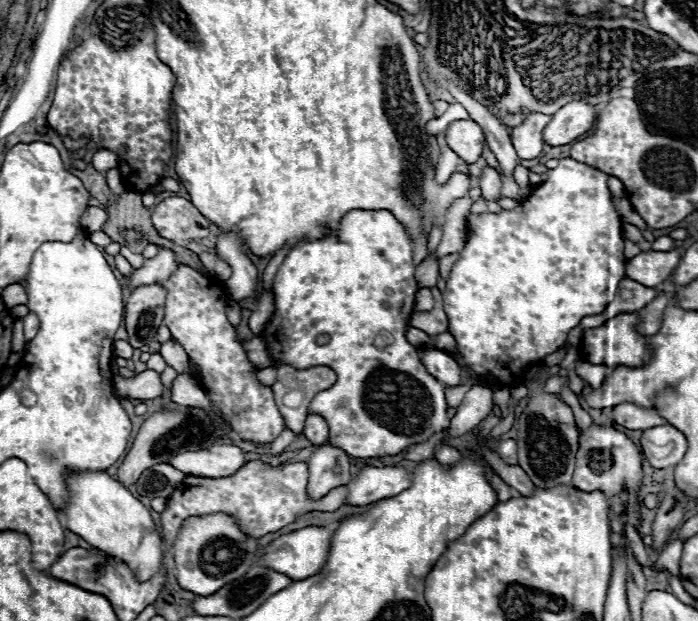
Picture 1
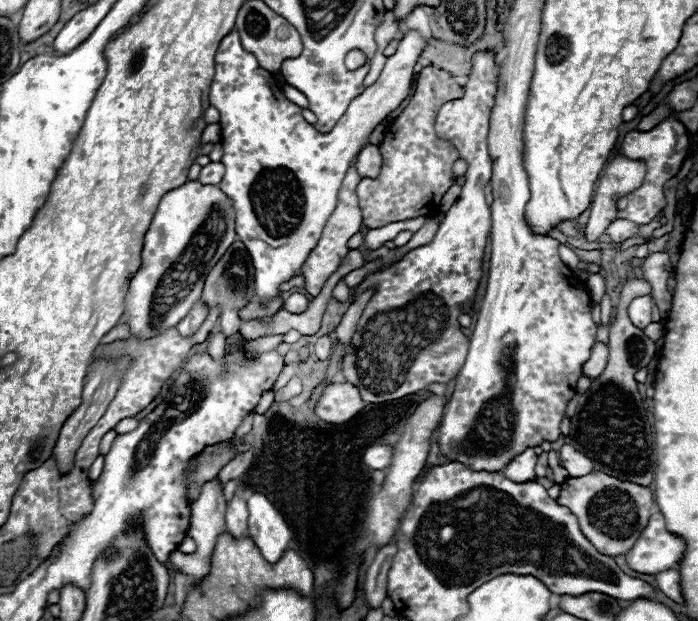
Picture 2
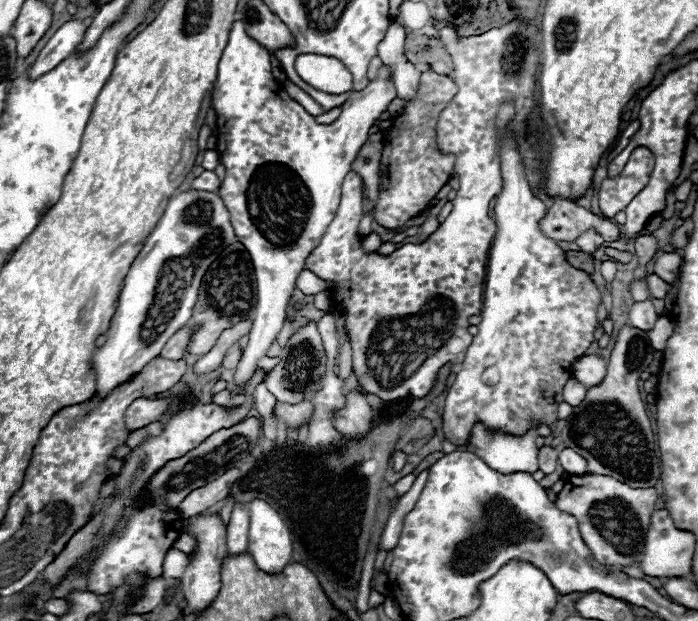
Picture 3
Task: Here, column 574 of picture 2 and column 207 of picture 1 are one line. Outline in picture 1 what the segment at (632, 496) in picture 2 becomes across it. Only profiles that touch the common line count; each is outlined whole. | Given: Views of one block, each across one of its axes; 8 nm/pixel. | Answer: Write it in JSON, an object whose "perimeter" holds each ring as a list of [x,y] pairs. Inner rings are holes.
{"perimeter":[[[250,460],[244,464],[234,476],[230,478],[202,478],[202,476],[186,476],[174,494],[168,498],[166,510],[160,512],[160,536],[162,536],[162,548],[172,550],[176,536],[180,534],[180,526],[186,518],[192,516],[208,516],[212,512],[228,512],[228,516],[236,516],[236,522],[240,524],[242,532],[248,532],[248,536],[266,536],[270,532],[276,532],[292,522],[296,522],[300,516],[308,512],[322,511],[334,512],[345,501],[343,491],[346,486],[339,486],[334,498],[320,498],[312,500],[306,490],[308,484],[308,464],[306,462],[288,462],[270,466],[262,460]]]}

